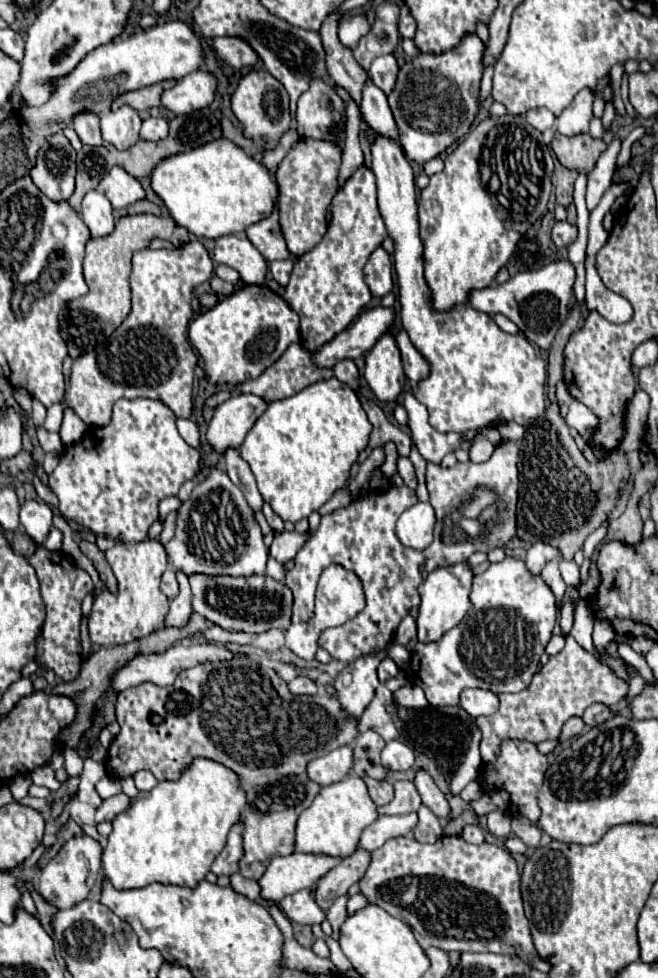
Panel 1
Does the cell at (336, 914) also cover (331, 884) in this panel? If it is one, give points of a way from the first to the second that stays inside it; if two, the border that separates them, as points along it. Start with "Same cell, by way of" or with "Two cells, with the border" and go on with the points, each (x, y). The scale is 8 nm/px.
Two cells, with the border (326, 913), (331, 909), (331, 906), (335, 903), (335, 900), (339, 898), (339, 896), (344, 896), (345, 894), (348, 894)

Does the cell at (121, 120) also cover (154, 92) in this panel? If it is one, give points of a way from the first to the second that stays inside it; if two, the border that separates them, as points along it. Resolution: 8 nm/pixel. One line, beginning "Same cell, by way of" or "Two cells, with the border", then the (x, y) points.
Two cells, with the border (109, 110), (117, 111), (119, 108), (121, 108), (121, 106), (129, 105), (135, 108), (135, 110), (138, 110), (143, 115)

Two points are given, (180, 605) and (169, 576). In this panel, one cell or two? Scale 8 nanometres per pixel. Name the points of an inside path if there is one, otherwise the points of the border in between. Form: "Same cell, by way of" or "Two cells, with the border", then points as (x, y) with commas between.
Two cells, with the border (170, 601), (173, 600), (173, 598), (175, 598), (177, 594), (179, 594), (180, 590), (174, 569)

